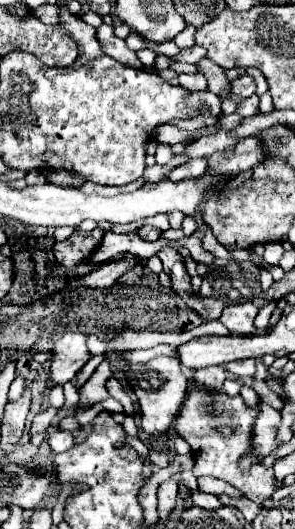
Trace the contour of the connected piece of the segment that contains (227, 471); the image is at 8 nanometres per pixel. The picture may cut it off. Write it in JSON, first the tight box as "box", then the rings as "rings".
{"box":[175,384,275,506],"rings":[[[191,384],[191,390],[187,390],[187,394],[189,394],[187,402],[183,402],[183,410],[175,420],[175,430],[193,450],[195,478],[203,476],[221,478],[239,488],[257,506],[261,506],[263,500],[273,496],[275,492],[273,470],[267,470],[263,464],[259,464],[249,472],[239,472],[237,466],[239,458],[247,454],[247,446],[251,440],[251,424],[255,424],[257,408],[249,408],[247,404],[243,404],[241,396],[229,398],[223,390],[203,390],[195,384]]]}

